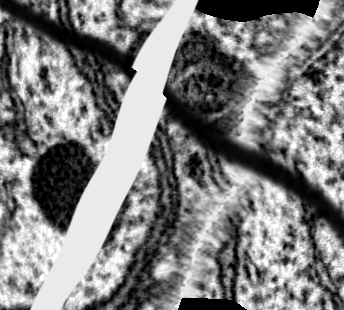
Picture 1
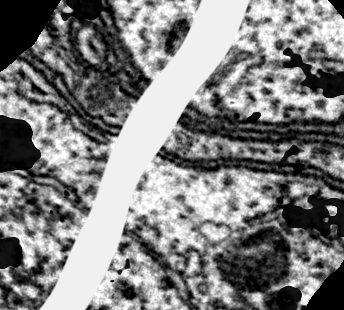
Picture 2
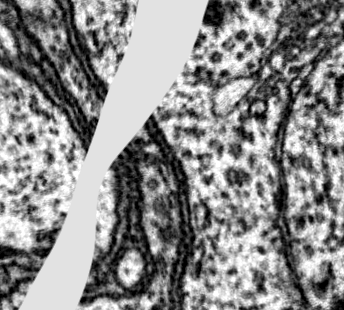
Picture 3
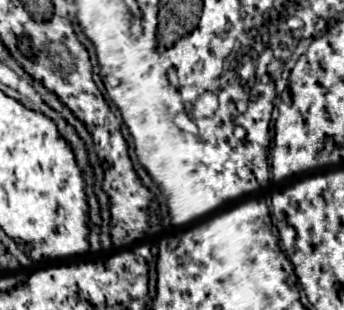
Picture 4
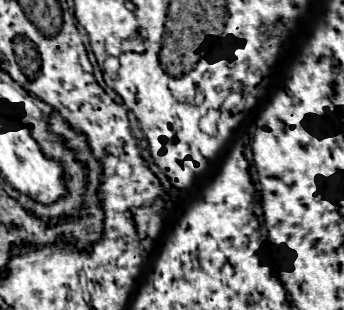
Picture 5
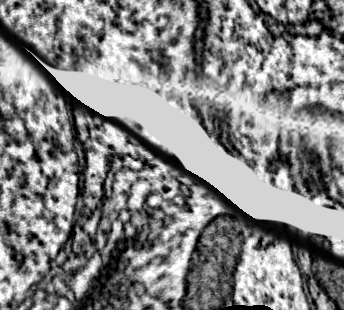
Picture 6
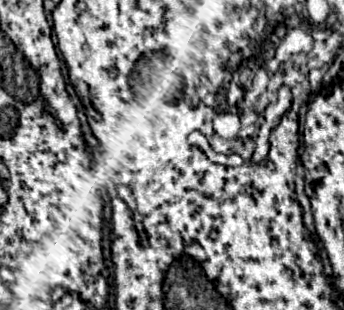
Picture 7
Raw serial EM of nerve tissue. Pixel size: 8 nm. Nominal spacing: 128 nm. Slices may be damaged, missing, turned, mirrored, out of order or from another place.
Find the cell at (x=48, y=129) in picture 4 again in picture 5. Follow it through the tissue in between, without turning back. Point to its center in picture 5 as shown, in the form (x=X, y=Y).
(x=17, y=156)

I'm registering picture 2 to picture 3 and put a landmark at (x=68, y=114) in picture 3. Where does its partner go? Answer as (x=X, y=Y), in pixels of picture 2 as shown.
(x=273, y=112)

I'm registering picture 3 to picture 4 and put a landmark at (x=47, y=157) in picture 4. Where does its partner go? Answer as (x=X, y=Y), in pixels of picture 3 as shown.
(x=32, y=139)

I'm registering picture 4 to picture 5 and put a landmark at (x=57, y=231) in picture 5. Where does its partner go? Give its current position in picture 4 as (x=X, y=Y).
(x=43, y=248)

